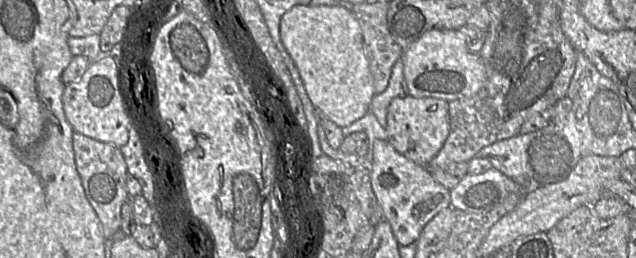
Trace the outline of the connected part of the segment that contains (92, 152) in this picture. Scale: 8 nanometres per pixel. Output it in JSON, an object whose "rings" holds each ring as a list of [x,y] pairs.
{"rings":[[[73,133],[73,150],[77,172],[85,196],[102,226],[105,240],[111,239],[121,225],[121,208],[129,198],[126,189],[127,167],[120,148],[100,142],[80,133]]]}

